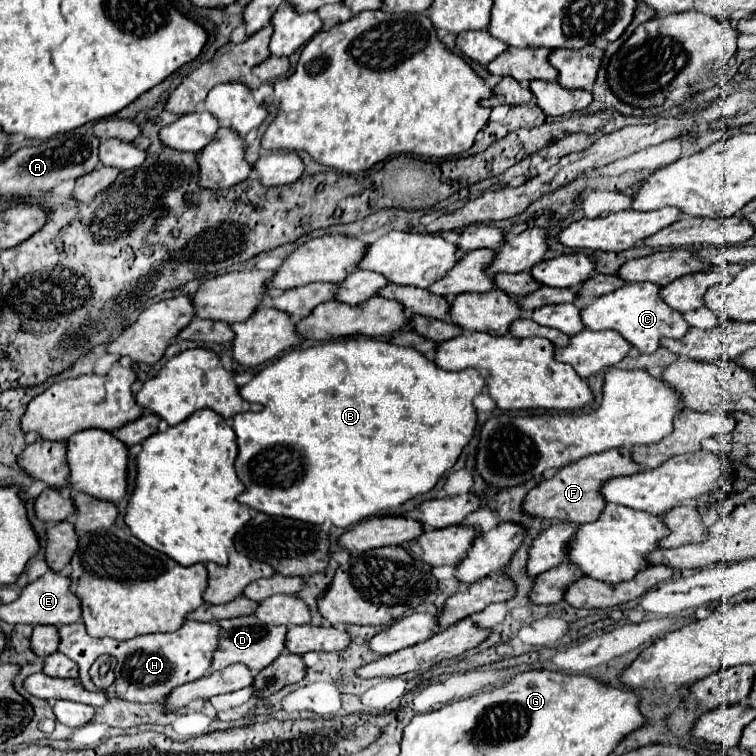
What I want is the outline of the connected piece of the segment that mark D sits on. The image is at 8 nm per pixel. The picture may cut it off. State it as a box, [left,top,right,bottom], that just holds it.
[209,615,287,673]

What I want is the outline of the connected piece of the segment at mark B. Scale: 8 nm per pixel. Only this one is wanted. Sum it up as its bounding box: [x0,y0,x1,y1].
[233,339,485,527]

